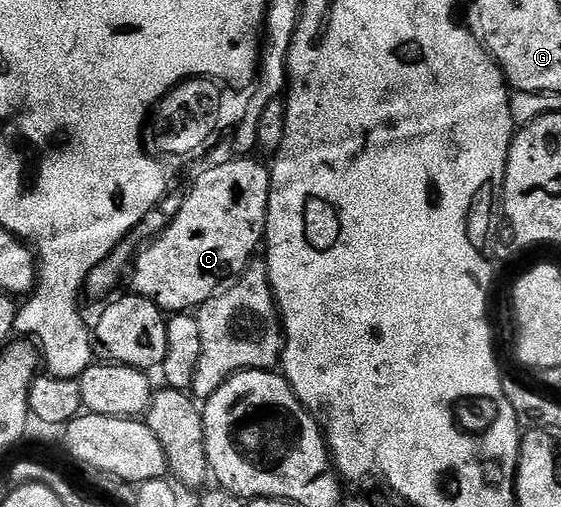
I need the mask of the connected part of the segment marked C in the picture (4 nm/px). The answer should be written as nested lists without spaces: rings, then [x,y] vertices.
[[[254,157],[234,158],[238,159],[208,168],[195,181],[194,188],[182,195],[180,213],[176,213],[174,220],[134,256],[128,275],[129,290],[155,303],[163,313],[190,313],[201,307],[231,281],[245,275],[254,250],[263,246],[270,200],[270,167],[258,159],[250,159]]]

